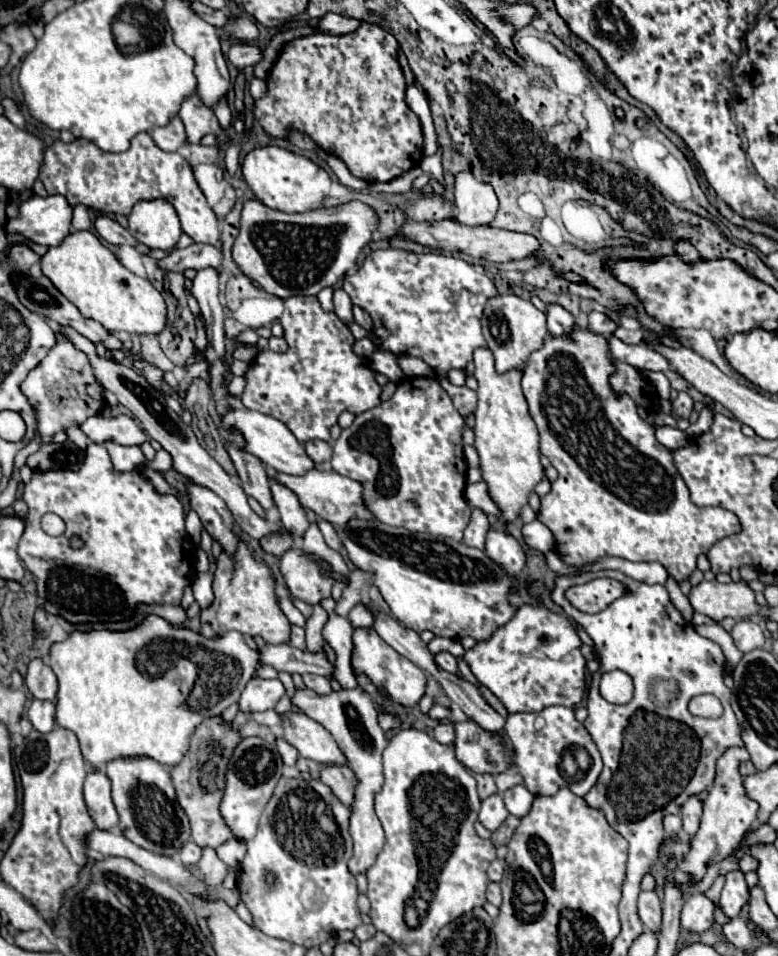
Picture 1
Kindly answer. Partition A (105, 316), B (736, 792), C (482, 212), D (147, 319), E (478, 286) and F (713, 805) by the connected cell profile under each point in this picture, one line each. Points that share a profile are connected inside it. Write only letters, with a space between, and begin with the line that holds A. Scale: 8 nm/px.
A D
B F
C
E

